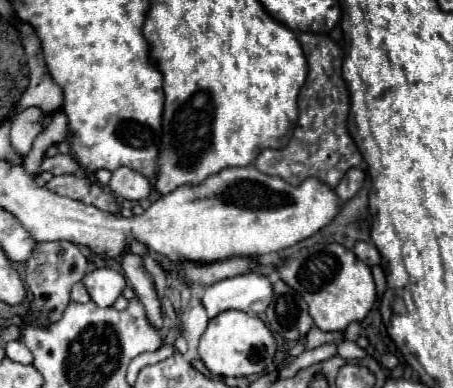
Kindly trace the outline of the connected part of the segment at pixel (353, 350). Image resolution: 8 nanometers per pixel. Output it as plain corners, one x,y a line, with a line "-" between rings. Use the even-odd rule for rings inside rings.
343,340
339,344
339,352
337,354
341,358
345,358
345,360
357,360
357,358
365,358
367,356
367,352
361,346
357,346
357,342
351,342
351,340

